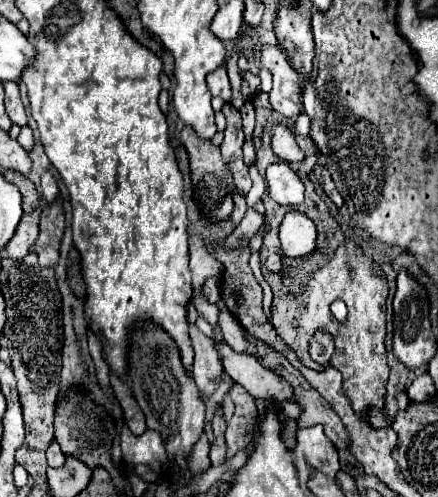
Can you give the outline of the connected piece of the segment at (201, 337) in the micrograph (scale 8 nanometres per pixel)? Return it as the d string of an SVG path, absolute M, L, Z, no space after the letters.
M191 326L191 342L194 350L191 376L199 388L199 394L209 400L221 380L223 372L221 358L213 348L213 340L207 338L203 332L199 332L197 326Z

